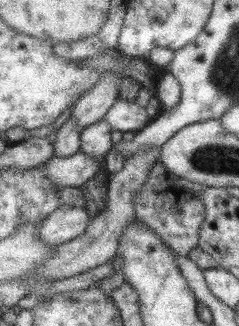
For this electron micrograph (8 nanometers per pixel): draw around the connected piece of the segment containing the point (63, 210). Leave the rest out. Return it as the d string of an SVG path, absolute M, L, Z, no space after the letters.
M61 203L39 223L38 239L57 246L81 234L89 221L87 208Z

